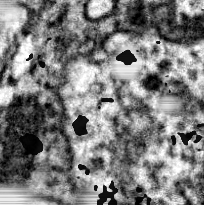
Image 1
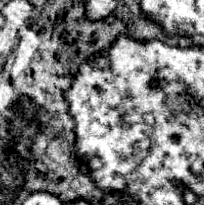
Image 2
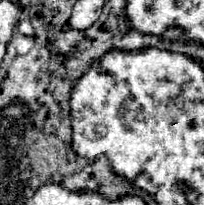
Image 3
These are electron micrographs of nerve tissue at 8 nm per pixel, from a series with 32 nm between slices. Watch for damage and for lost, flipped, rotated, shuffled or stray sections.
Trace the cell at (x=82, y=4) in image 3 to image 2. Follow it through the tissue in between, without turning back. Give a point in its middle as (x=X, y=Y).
(x=103, y=3)

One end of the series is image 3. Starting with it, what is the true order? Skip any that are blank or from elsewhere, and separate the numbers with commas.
3, 2, 1

